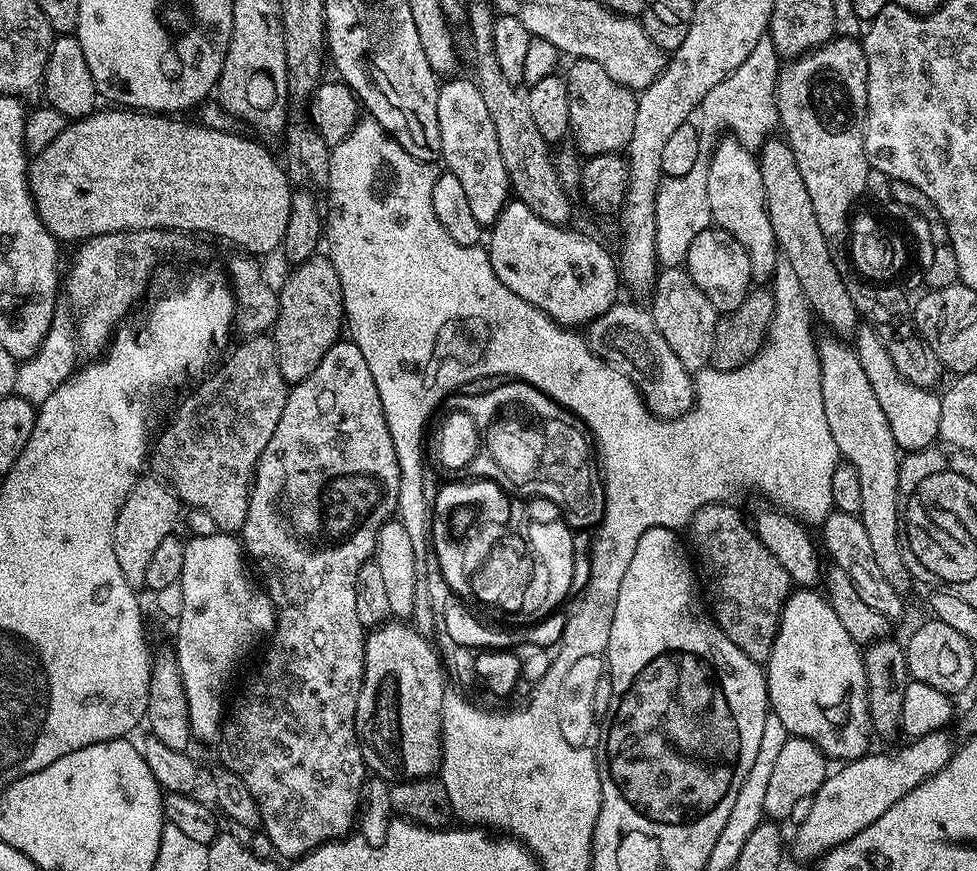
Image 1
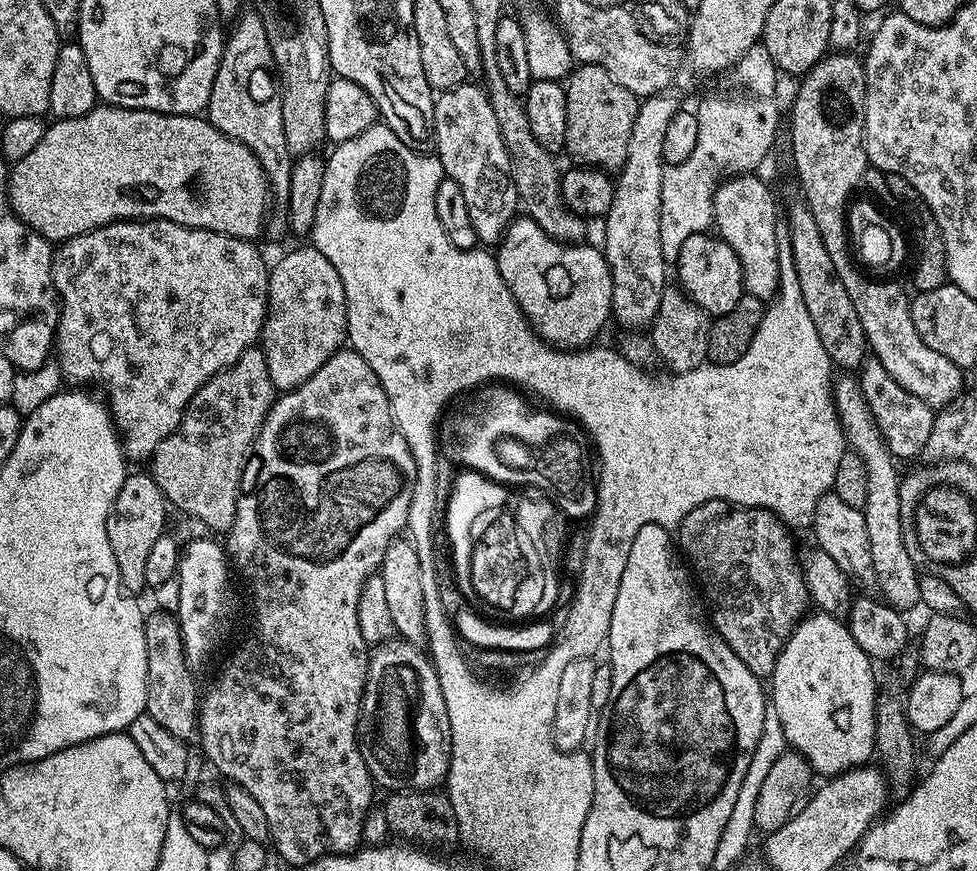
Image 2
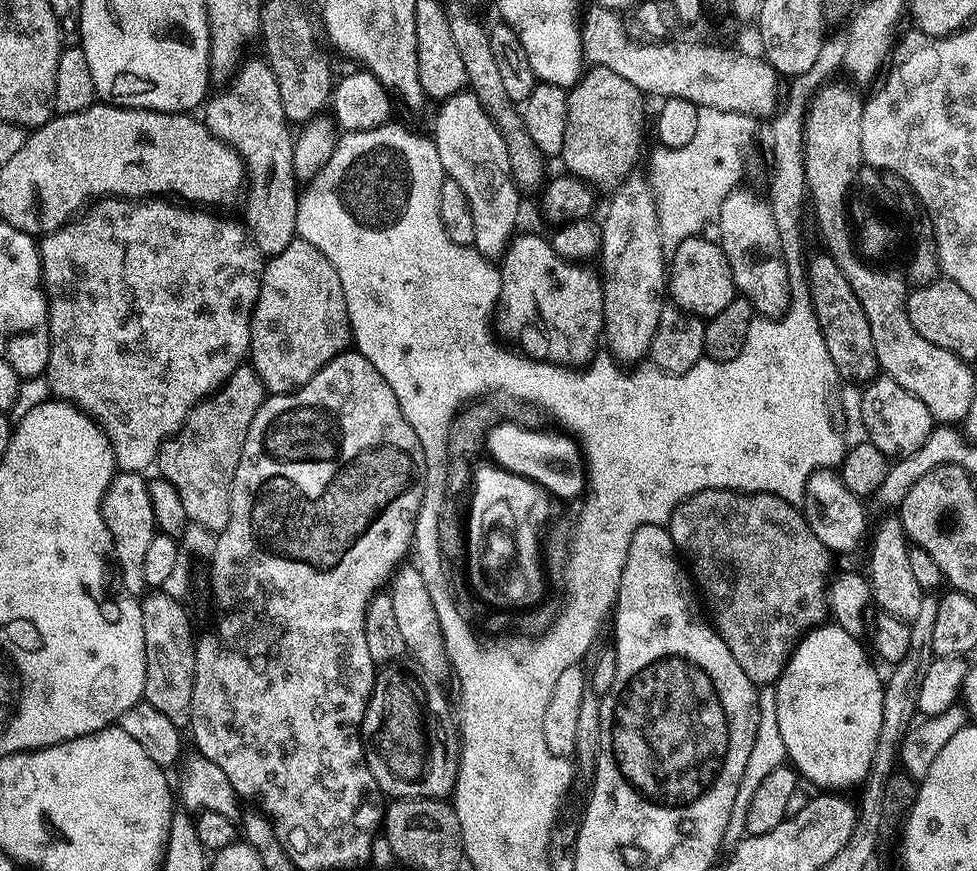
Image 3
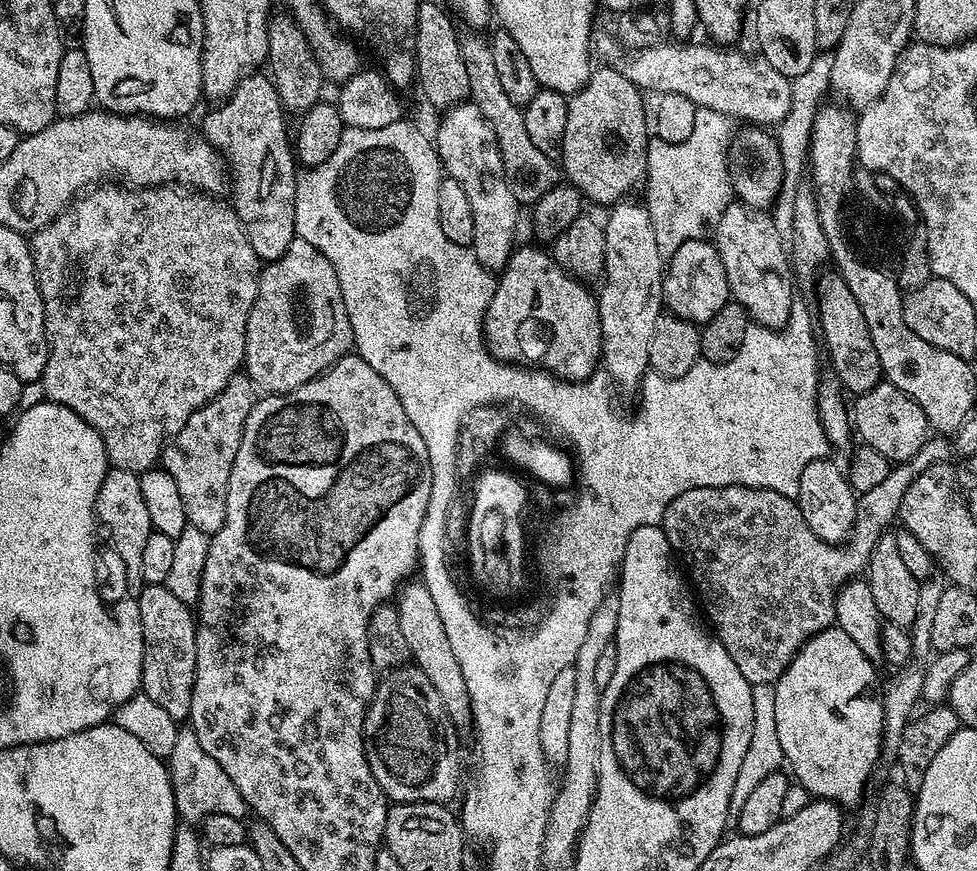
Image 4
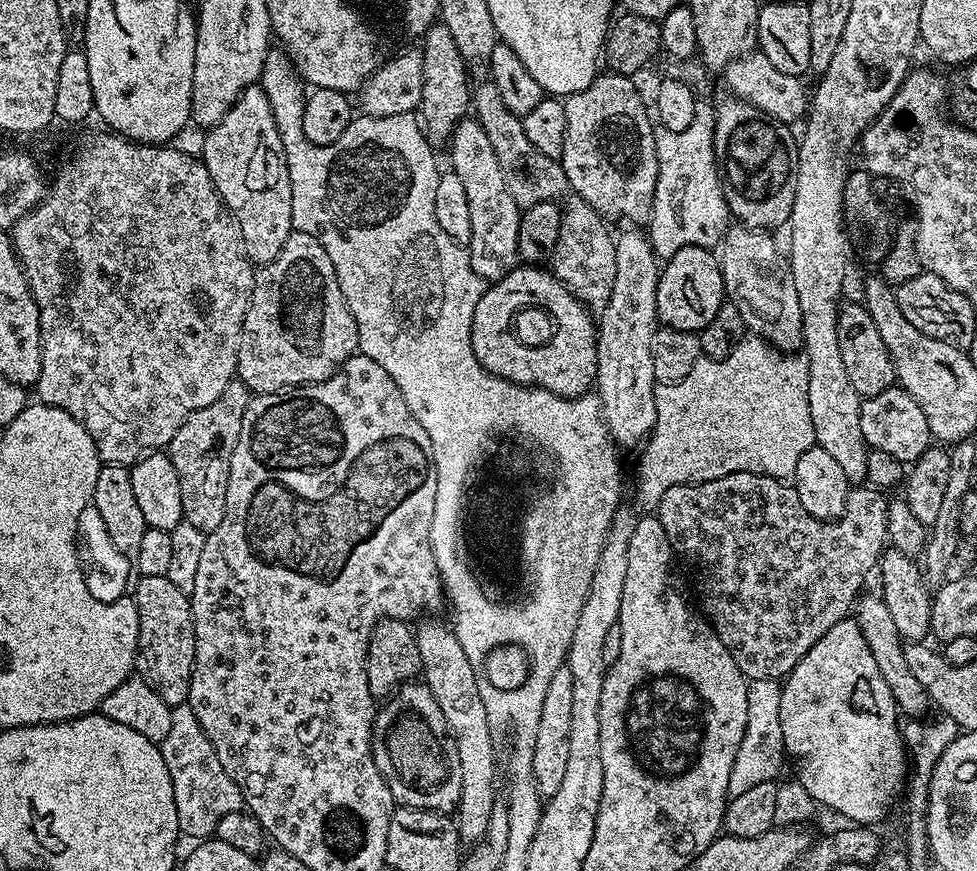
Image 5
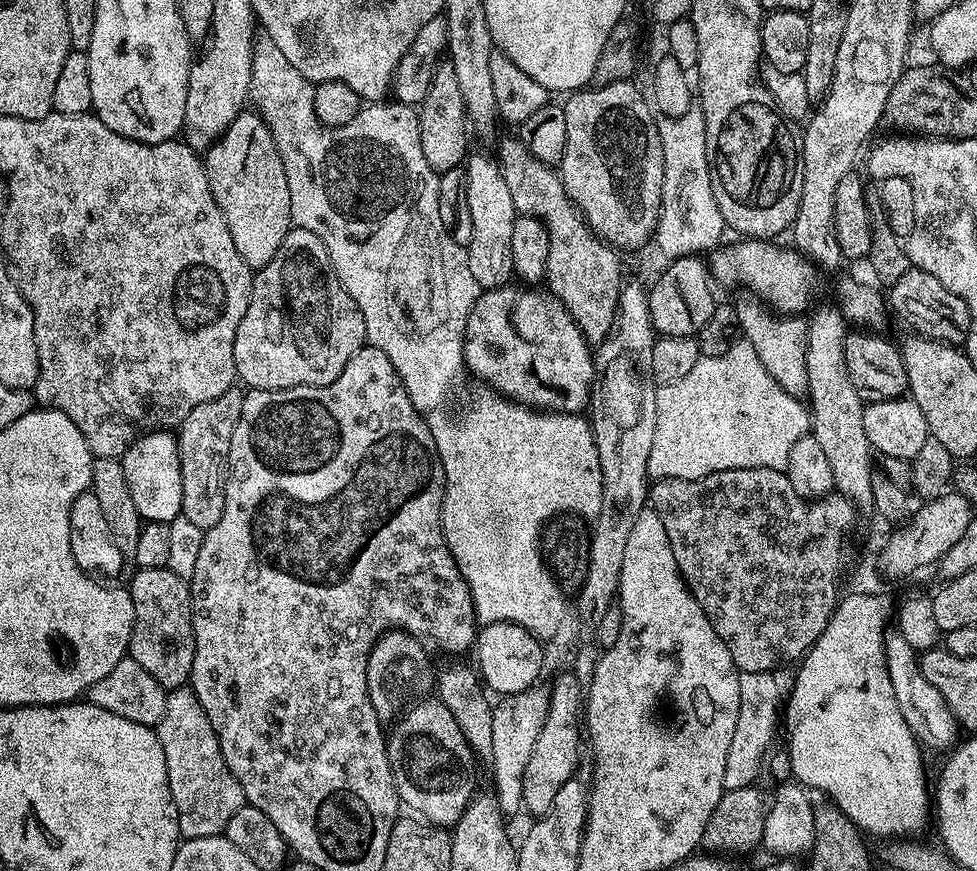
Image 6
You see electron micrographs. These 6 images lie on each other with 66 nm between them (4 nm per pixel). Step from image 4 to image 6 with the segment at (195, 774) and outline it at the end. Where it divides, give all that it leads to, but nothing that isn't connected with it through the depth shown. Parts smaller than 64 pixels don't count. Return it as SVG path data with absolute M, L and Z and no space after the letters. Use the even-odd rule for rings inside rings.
M191 687L173 688L166 698L166 714L158 725L162 750L166 754L166 766L170 778L170 794L178 810L178 826L184 840L219 836L226 822L238 814L246 801L238 778L230 774L226 758L218 746L218 734L202 710L202 702L192 692Z

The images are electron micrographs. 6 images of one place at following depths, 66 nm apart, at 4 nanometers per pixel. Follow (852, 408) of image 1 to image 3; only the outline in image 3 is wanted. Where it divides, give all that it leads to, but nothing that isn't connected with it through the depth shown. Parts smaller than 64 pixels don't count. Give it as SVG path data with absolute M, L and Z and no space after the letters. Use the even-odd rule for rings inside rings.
M899 515L882 517L876 524L876 533L872 536L872 549L868 552L866 575L868 583L872 586L872 599L879 611L889 612L891 616L909 622L917 617L926 595L914 578L913 568L910 566L912 555L910 541L904 533Z

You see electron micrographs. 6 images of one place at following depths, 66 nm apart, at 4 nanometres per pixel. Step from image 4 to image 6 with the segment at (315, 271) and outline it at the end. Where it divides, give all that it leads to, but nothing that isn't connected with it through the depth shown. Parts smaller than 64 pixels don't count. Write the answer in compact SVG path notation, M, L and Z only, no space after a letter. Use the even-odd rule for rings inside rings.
M295 226L289 228L286 238L282 238L282 246L278 246L278 254L274 254L274 258L270 258L270 262L266 262L266 266L253 275L252 293L248 299L246 314L236 328L236 337L234 338L234 366L236 367L237 377L241 381L244 379L248 383L247 387L249 389L282 390L294 386L318 386L320 388L324 384L334 382L334 378L338 378L338 374L342 374L346 362L350 362L350 358L354 358L354 354L358 354L358 350L365 347L365 344L366 326L364 325L364 319L358 310L358 306L350 298L350 294L346 294L346 290L334 274L326 246L322 246L320 238L310 234L310 230L302 230Z

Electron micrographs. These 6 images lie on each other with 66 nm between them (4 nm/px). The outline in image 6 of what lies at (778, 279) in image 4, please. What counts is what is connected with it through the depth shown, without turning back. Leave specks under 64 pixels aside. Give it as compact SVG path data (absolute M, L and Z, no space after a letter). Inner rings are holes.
M744 290L734 300L738 314L740 331L743 339L754 346L754 354L758 354L758 362L766 366L766 370L780 386L797 398L807 397L808 379L806 378L806 334L808 321L796 314L781 314L758 296Z

